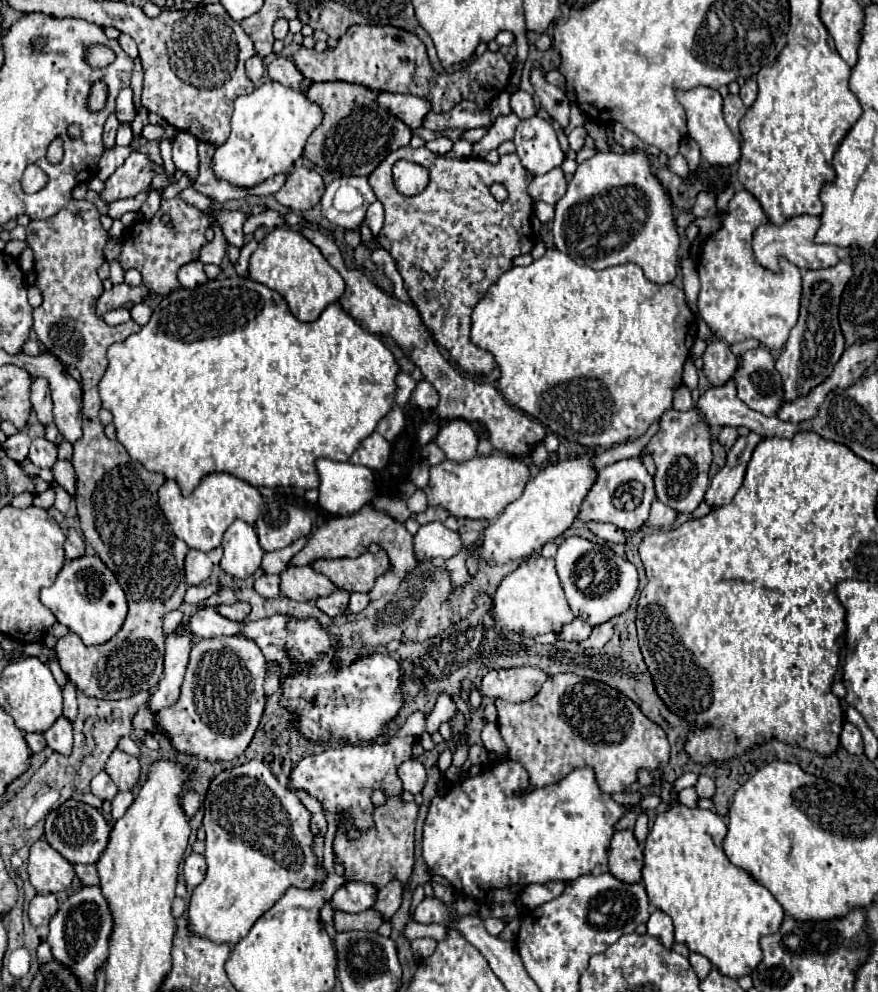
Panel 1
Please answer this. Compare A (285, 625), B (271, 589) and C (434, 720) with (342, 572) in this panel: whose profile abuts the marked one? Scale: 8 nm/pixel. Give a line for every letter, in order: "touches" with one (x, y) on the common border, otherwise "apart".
A: apart
B: apart
C: apart

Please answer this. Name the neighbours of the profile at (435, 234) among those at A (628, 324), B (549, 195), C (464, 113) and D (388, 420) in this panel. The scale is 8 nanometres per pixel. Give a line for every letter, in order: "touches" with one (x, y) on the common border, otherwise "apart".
A: touches (471, 315)
B: touches (527, 189)
C: apart
D: apart

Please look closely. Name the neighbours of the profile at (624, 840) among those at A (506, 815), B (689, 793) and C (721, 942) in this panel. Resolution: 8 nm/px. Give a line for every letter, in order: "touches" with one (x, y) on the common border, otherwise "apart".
A: touches (607, 852)
B: apart
C: touches (642, 864)

